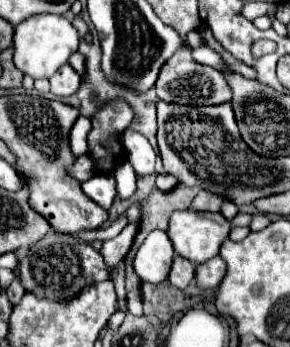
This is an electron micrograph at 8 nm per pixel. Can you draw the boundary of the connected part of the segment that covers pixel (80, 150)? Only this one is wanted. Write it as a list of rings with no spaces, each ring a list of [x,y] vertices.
[[[79,116],[77,122],[71,128],[71,150],[75,156],[83,156],[87,152],[87,134],[91,130],[91,120],[85,116]]]

